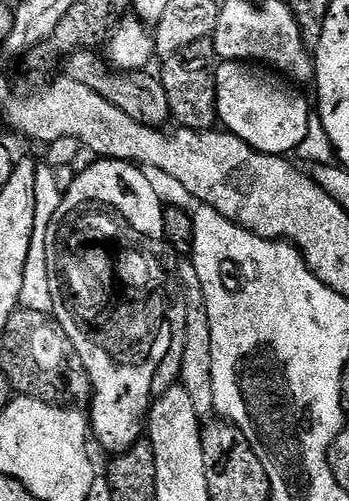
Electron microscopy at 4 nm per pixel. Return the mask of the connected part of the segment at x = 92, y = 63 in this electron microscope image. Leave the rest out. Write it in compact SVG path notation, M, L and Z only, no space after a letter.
M78 50L68 57L64 75L75 82L83 82L83 86L91 86L95 94L107 98L107 102L117 104L119 110L131 114L133 118L154 126L165 126L170 123L171 113L167 90L161 85L156 75L148 76L148 71L122 72L120 68L113 67L108 59L97 50Z

